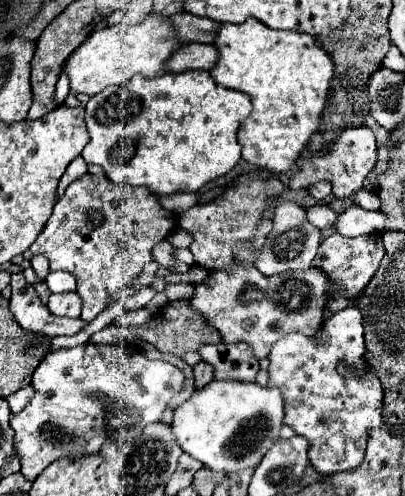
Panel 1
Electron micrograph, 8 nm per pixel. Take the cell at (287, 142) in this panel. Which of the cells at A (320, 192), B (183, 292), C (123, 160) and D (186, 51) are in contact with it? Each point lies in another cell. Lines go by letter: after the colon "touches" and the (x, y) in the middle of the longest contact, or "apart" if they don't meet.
A: apart
B: apart
C: touches (239, 91)
D: touches (218, 57)

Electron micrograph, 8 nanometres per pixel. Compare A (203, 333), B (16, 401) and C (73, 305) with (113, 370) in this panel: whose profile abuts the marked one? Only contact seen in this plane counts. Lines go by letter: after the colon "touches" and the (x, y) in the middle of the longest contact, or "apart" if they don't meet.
A: touches (106, 343)
B: touches (29, 401)
C: apart

